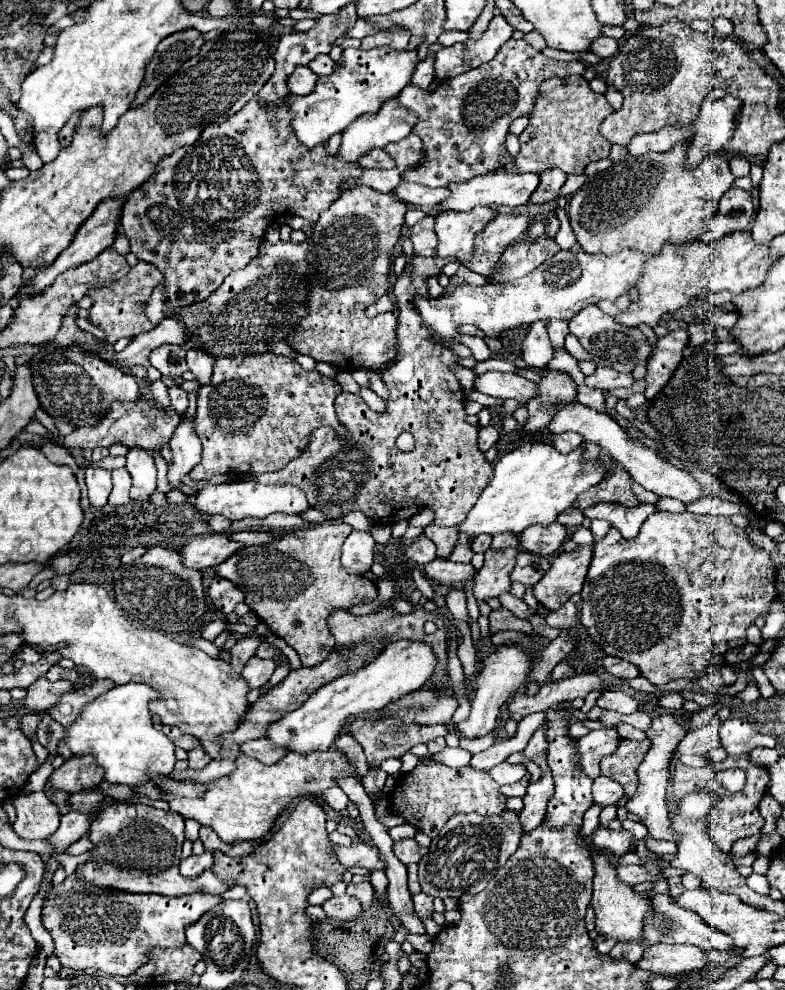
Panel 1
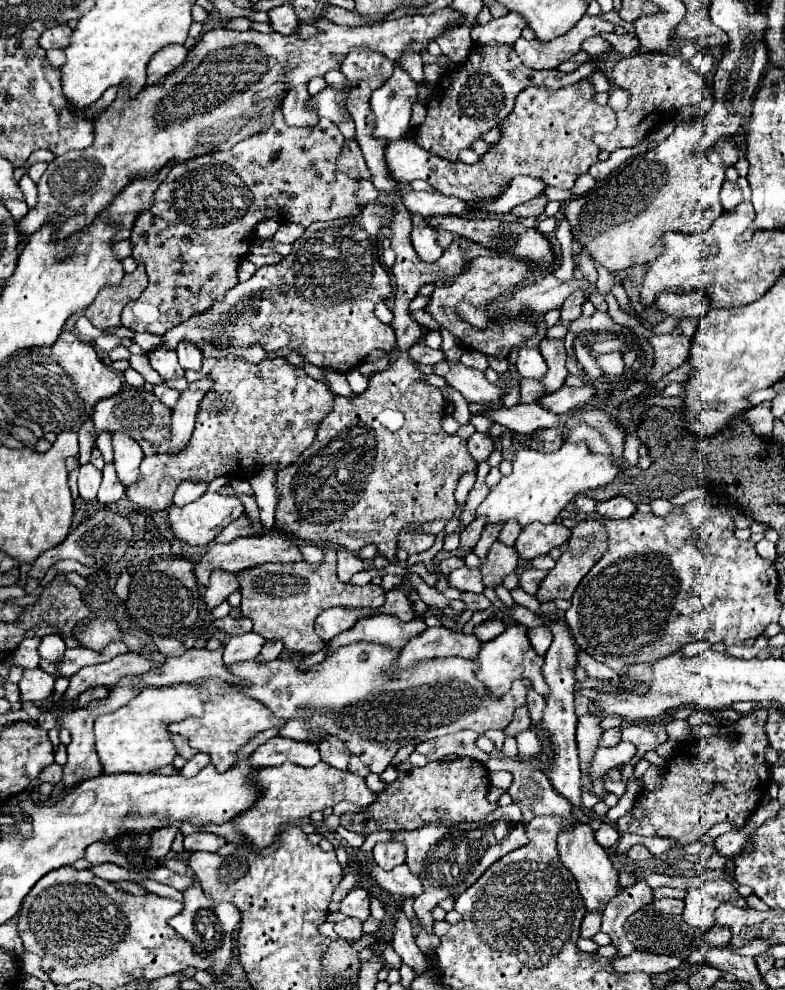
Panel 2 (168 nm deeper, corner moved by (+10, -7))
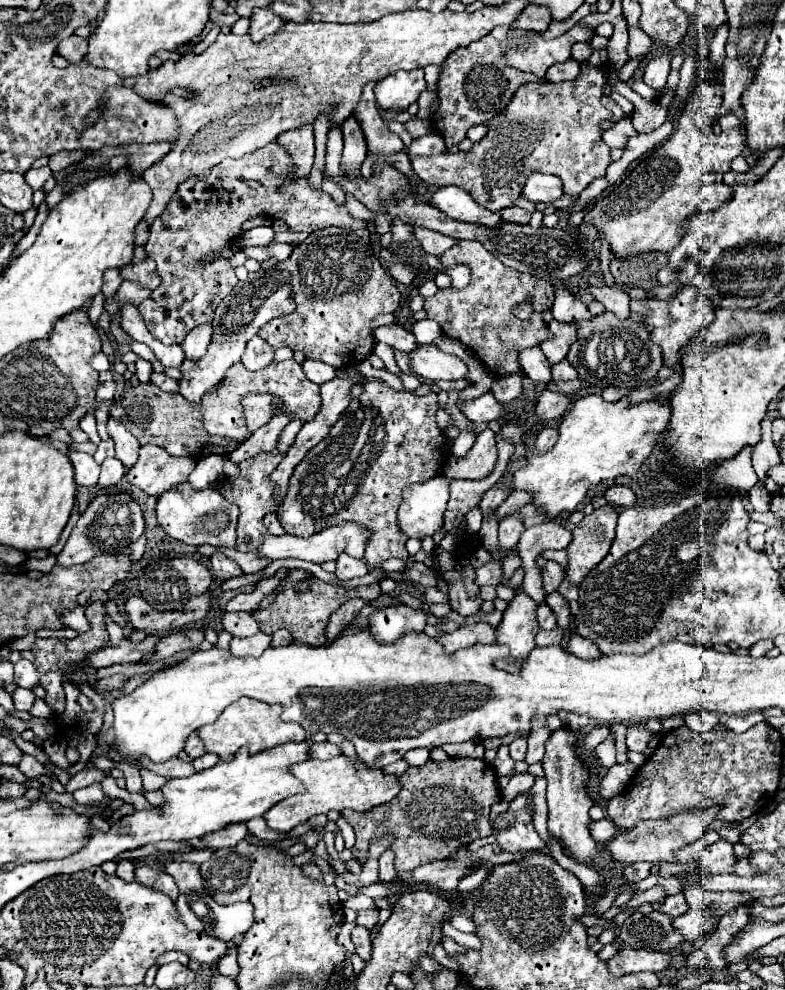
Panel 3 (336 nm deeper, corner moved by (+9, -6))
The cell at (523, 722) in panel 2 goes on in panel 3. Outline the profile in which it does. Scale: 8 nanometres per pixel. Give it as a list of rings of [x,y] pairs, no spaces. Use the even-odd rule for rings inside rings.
[[[525,735],[515,737],[513,743],[509,745],[509,751],[511,751],[511,759],[513,759],[513,761],[525,759],[525,753],[527,753],[527,737],[525,737]]]

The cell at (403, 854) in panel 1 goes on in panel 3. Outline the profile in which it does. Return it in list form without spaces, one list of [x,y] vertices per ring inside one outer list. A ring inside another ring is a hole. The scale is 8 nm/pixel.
[[[387,851],[379,857],[379,879],[389,883],[397,877],[397,871],[395,871],[395,853],[393,851]]]

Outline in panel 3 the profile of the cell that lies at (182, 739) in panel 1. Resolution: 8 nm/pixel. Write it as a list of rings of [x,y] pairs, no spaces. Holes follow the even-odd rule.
[[[191,733],[189,737],[187,737],[187,743],[185,743],[185,753],[189,755],[189,757],[201,757],[201,755],[205,755],[205,747],[203,747],[203,743],[201,743],[201,739],[195,735],[195,733]]]

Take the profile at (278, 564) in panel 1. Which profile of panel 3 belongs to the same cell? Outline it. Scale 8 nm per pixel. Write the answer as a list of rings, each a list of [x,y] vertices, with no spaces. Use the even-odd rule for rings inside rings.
[[[291,569],[279,583],[279,591],[275,593],[275,599],[269,603],[269,607],[265,609],[257,609],[251,615],[255,617],[255,621],[259,623],[261,631],[265,631],[267,635],[275,633],[279,627],[285,627],[291,631],[293,641],[295,643],[305,643],[305,645],[325,645],[325,625],[329,621],[329,615],[333,611],[337,611],[345,601],[359,597],[365,601],[375,601],[381,595],[381,589],[377,583],[373,585],[365,585],[365,587],[355,587],[355,589],[345,589],[345,587],[335,587],[329,585],[317,577],[313,577],[313,573],[305,571],[305,569]]]

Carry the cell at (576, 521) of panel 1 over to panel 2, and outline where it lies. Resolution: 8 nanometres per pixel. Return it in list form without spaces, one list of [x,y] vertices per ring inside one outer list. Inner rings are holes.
[[[578,496],[574,500],[574,506],[578,508],[578,512],[584,512],[584,514],[594,514],[596,510],[596,500],[588,498],[588,496]]]

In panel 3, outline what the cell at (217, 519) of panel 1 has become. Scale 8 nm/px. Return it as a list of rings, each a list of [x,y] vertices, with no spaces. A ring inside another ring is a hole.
[[[271,451],[271,453],[259,453],[253,459],[241,461],[239,477],[235,481],[227,481],[218,487],[218,491],[240,509],[239,523],[237,523],[237,543],[235,543],[237,551],[253,551],[255,545],[259,545],[259,537],[263,537],[263,533],[267,533],[267,529],[263,527],[263,515],[269,511],[275,511],[279,507],[279,503],[273,501],[273,497],[271,497],[273,483],[269,481],[269,473],[273,473],[273,469],[279,465],[281,457],[283,455],[279,455],[277,451]]]

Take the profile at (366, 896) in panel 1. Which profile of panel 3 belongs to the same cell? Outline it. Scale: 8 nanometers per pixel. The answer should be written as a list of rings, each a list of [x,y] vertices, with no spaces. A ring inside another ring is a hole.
[[[371,907],[371,909],[363,909],[359,911],[357,915],[357,923],[367,927],[367,929],[373,929],[377,925],[377,915],[379,915],[379,909],[377,907]]]

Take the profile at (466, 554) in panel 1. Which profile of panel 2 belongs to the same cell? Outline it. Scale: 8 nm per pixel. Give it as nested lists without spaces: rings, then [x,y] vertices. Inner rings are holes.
[[[478,518],[478,520],[474,520],[474,522],[472,522],[464,532],[462,532],[460,548],[464,550],[464,554],[466,554],[466,552],[470,552],[470,550],[476,546],[476,542],[478,542],[480,532],[484,530],[484,526],[486,526],[486,522],[482,522],[482,518]]]

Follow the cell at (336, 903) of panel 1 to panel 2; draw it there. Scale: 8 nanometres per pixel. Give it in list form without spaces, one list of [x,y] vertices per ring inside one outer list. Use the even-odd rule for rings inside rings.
[[[346,918],[344,922],[338,922],[334,926],[334,930],[336,930],[336,934],[340,938],[354,942],[354,940],[358,940],[362,936],[362,922],[358,922],[356,918]]]

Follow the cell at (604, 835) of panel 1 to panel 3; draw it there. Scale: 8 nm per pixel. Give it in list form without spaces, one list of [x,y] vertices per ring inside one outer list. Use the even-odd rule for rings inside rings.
[[[601,819],[601,821],[593,821],[591,825],[589,825],[589,831],[591,831],[591,837],[597,841],[597,843],[607,843],[607,841],[611,841],[615,835],[617,835],[617,827],[615,827],[615,823],[611,821],[611,819]]]

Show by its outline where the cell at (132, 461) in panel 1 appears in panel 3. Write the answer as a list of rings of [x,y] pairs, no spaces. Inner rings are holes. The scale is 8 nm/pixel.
[[[115,419],[107,421],[107,431],[111,435],[111,439],[115,441],[115,451],[117,451],[117,459],[131,469],[137,463],[137,451],[141,447],[141,443]]]

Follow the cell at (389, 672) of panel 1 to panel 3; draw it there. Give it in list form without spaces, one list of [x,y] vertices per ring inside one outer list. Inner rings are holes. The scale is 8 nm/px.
[[[477,623],[477,625],[467,625],[467,627],[459,627],[453,633],[443,633],[439,637],[435,637],[445,653],[455,653],[459,649],[465,647],[473,647],[479,643],[495,643],[495,629],[487,623]]]

